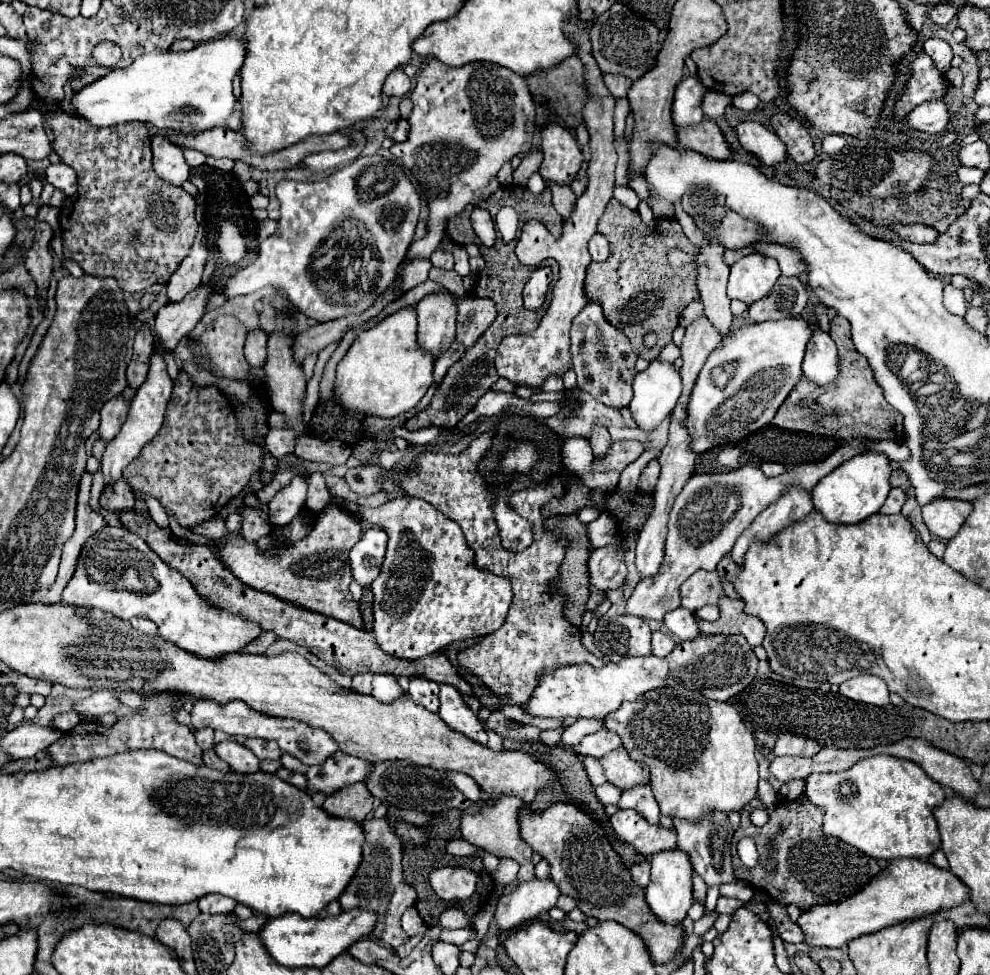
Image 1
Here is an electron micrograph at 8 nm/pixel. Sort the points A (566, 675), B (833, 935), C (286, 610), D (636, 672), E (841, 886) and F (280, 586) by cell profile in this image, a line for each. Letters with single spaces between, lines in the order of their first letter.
A D
B
C
E
F

